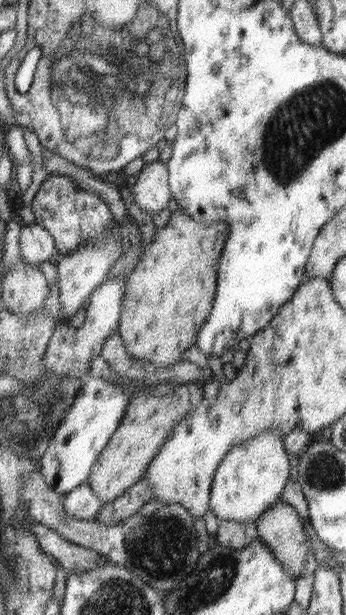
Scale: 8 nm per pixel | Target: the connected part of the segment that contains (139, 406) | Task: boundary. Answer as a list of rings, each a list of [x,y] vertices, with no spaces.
[[[201,383],[181,384],[175,393],[161,397],[151,390],[140,389],[130,398],[129,406],[122,418],[121,426],[115,431],[111,442],[95,463],[88,484],[100,498],[102,504],[113,502],[130,490],[134,484],[145,478],[151,461],[157,458],[171,431],[203,400]]]

